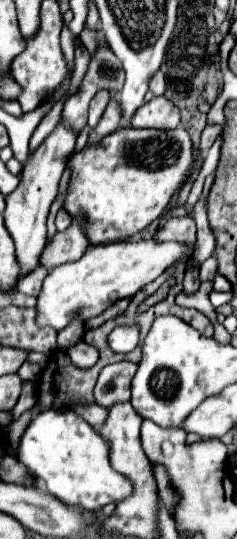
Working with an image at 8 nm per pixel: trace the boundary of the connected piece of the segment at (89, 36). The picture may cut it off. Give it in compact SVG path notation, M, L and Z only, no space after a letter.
M85 28L83 32L81 32L81 42L83 42L83 46L87 48L87 52L91 54L91 56L95 56L95 52L97 52L97 42L95 42L95 32L93 30L89 30L89 28Z

